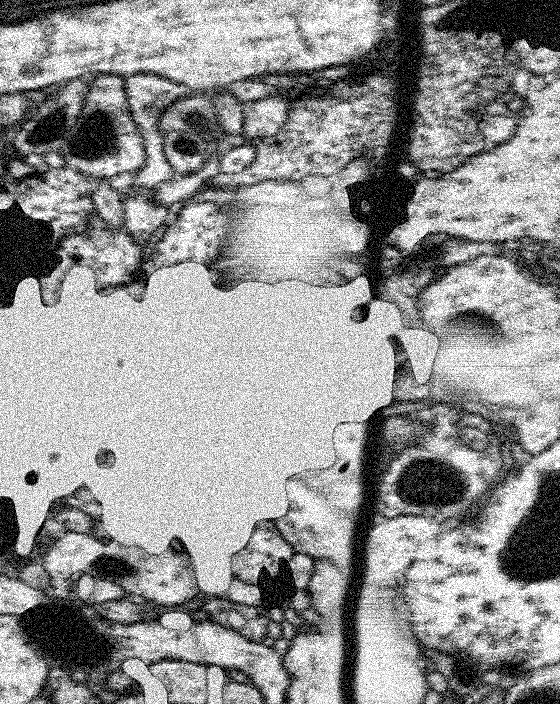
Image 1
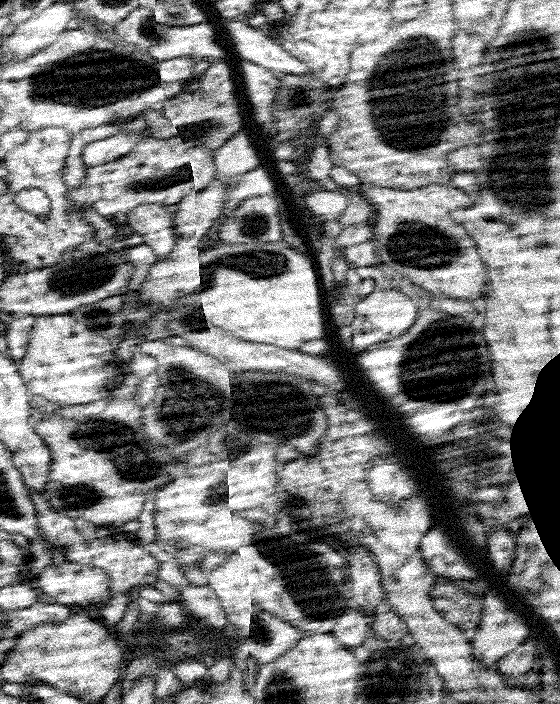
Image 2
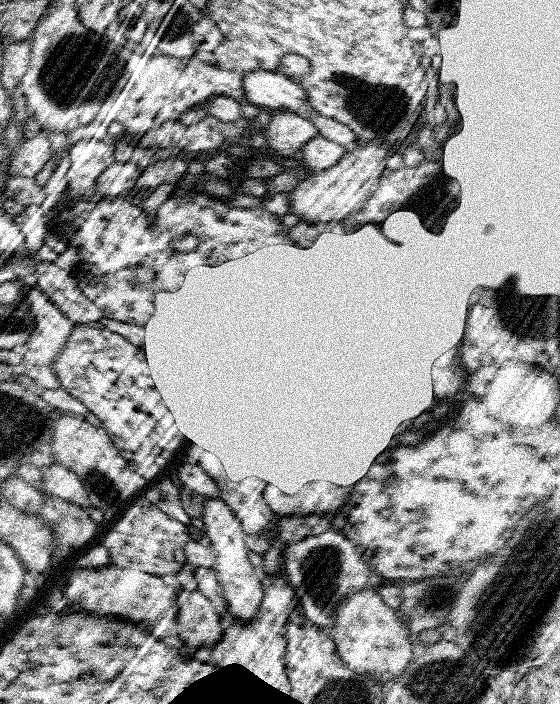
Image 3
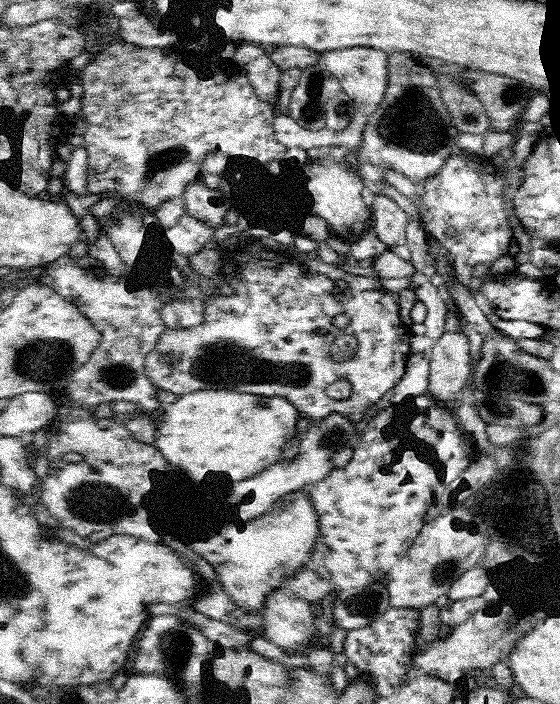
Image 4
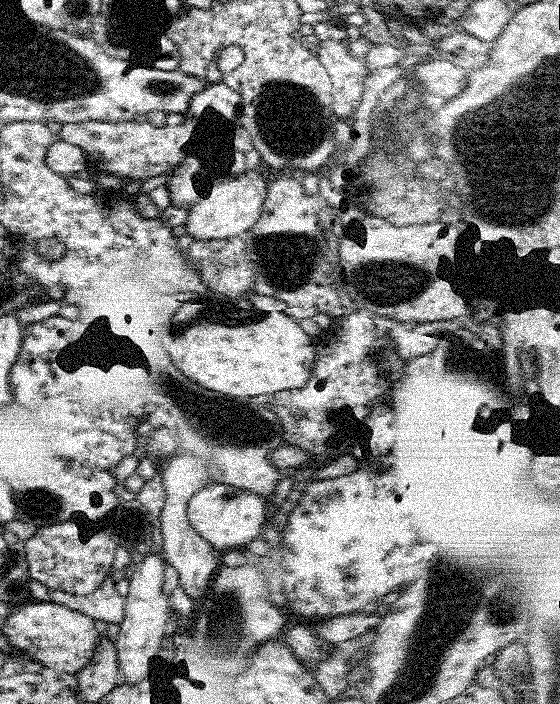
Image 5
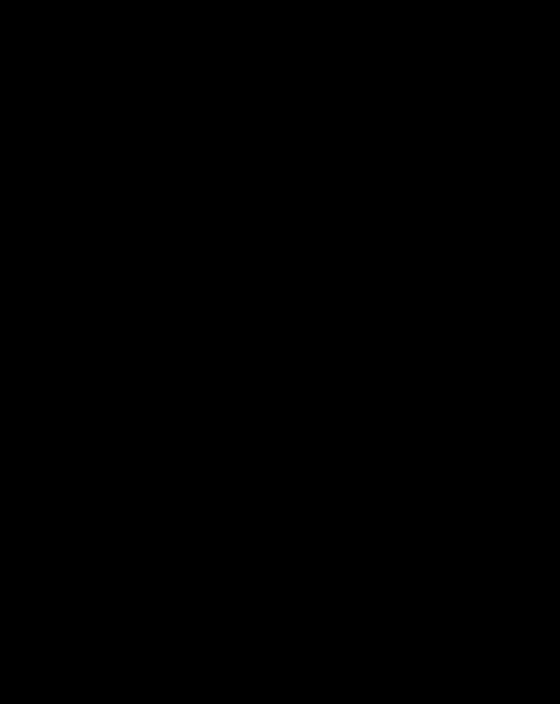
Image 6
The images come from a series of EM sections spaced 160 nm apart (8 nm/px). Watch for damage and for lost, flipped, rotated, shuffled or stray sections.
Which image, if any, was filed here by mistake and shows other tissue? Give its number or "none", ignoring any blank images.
none

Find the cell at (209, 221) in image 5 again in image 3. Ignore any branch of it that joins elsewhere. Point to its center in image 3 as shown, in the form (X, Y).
(334, 193)

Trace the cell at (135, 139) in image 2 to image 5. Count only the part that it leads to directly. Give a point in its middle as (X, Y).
(64, 157)

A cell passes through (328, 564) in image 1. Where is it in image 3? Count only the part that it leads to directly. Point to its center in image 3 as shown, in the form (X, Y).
(241, 580)

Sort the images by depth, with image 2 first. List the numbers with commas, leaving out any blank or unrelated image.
2, 5, 3, 4, 1

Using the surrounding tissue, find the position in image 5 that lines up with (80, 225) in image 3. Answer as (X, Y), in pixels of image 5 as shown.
(21, 196)

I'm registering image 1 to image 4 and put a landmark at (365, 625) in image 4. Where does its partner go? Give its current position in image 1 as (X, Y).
(252, 614)

